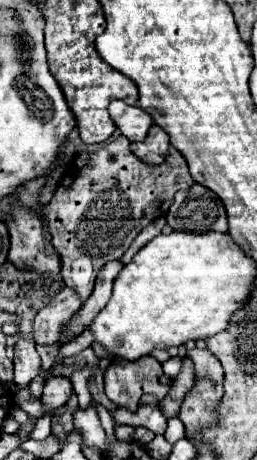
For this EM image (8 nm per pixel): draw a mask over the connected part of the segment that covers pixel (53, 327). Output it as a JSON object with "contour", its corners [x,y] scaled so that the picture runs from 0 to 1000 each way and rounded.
{"contour":[[[268,626],[230,630],[222,643],[198,648],[198,657],[136,683],[136,700],[128,700],[136,748],[191,752],[230,743],[237,709],[253,709],[307,670],[315,657],[292,635],[276,635]]]}

